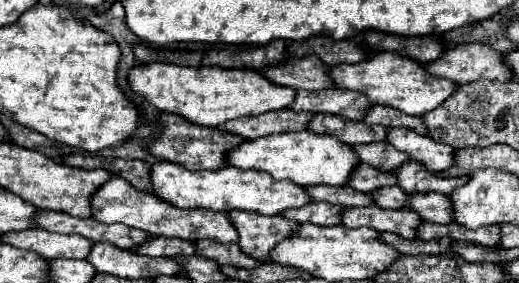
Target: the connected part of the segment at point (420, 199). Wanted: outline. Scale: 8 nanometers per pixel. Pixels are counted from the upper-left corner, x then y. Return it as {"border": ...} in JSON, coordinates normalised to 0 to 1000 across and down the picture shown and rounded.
{"border":[[[800,682],[784,696],[784,739],[800,746],[811,781],[827,788],[869,788],[869,717],[861,689],[850,682]]]}

